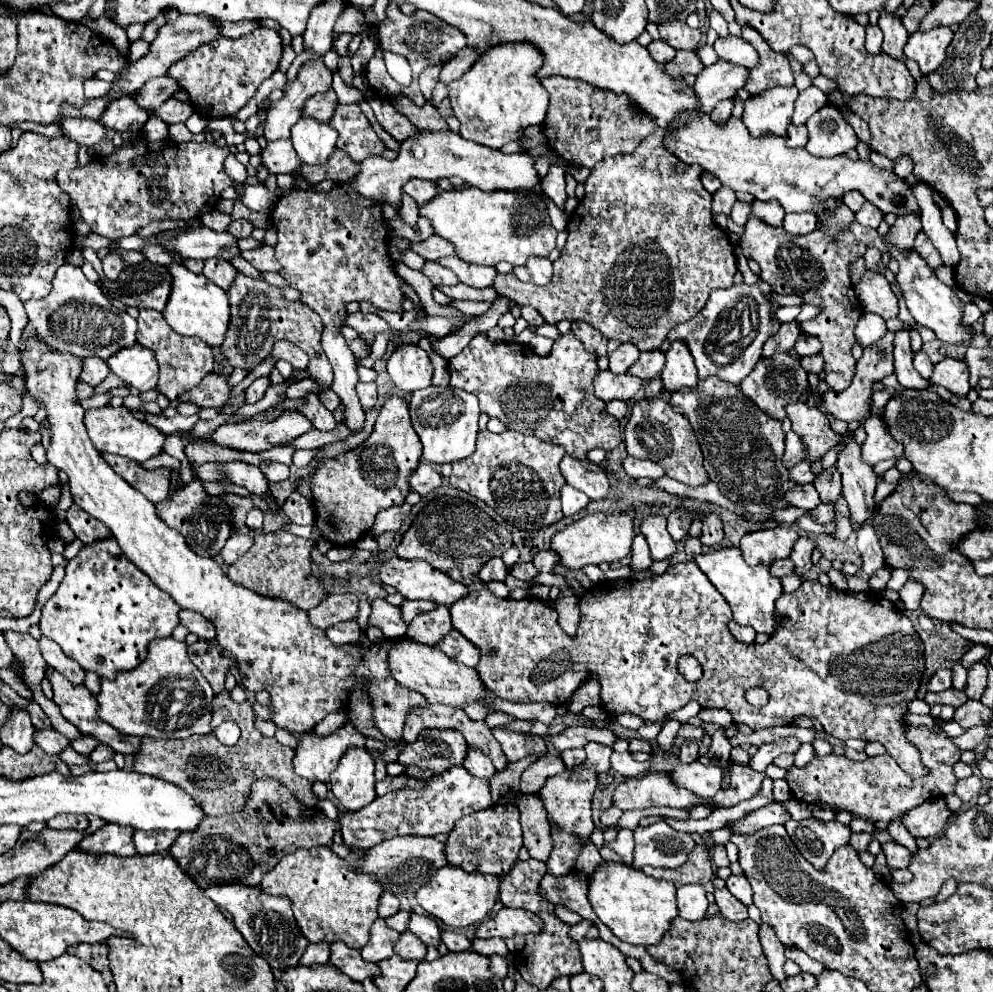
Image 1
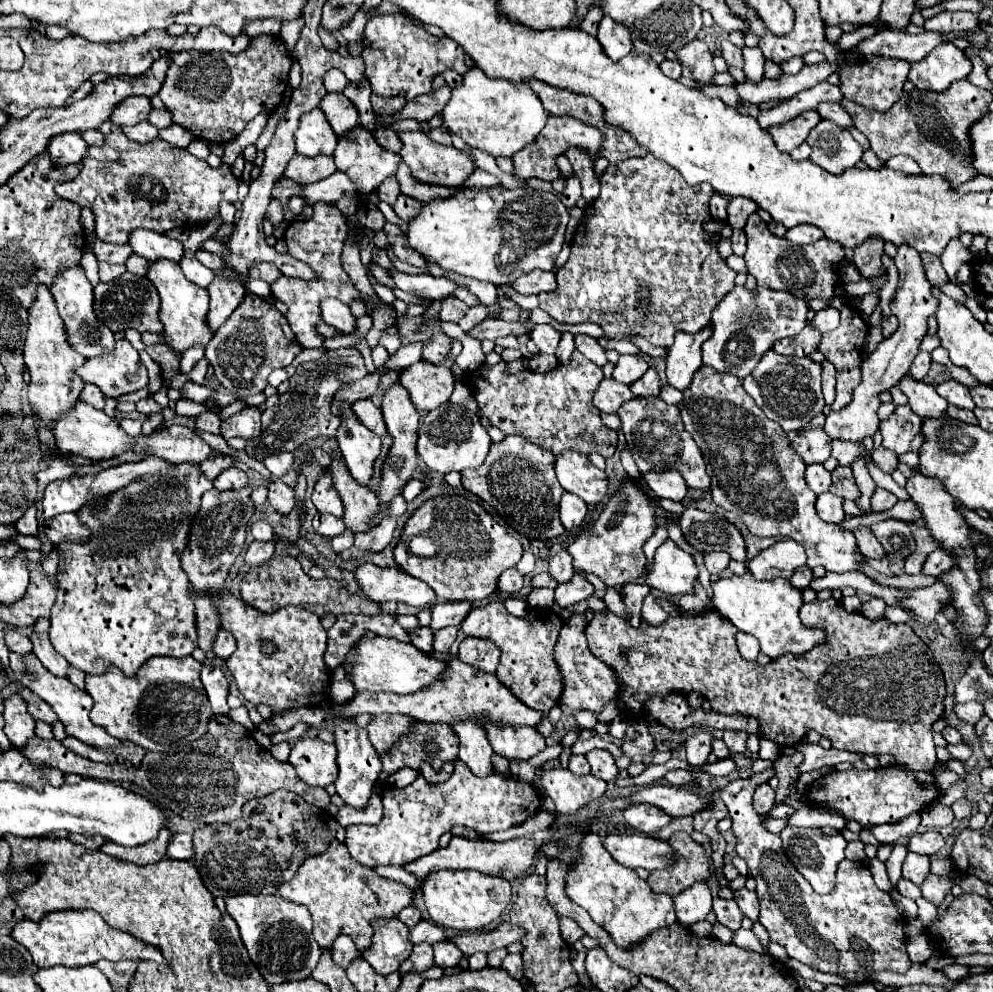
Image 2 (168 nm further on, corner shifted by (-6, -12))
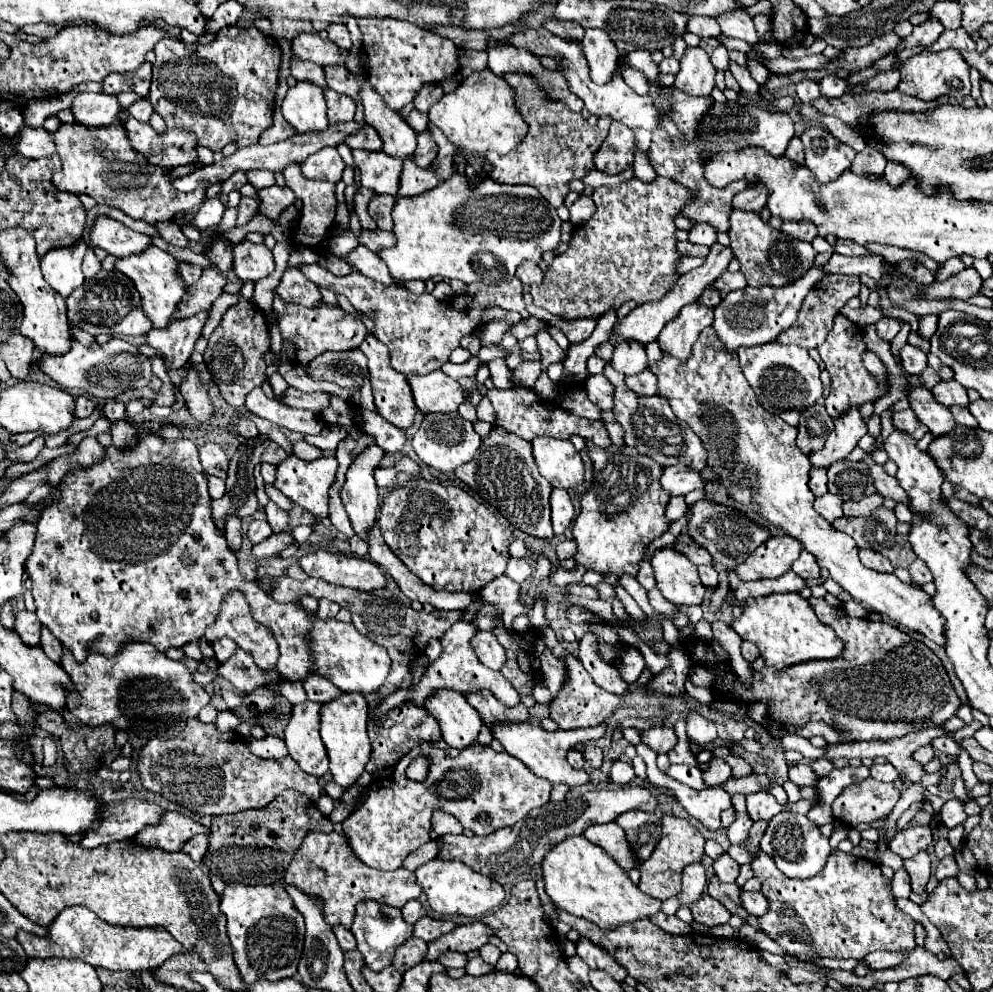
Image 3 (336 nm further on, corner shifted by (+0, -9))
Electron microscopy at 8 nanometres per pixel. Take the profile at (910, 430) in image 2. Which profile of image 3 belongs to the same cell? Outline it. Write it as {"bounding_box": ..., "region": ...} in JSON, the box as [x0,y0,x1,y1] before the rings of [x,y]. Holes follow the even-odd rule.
{"bounding_box":[892,409,928,439],"region":[[[906,409],[906,411],[900,411],[900,413],[894,413],[892,415],[892,425],[896,431],[902,431],[906,435],[910,435],[912,439],[922,439],[928,429],[916,419],[916,415],[912,413],[912,409]]]}

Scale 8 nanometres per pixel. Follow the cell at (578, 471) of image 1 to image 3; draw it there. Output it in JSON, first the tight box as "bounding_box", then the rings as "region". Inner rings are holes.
{"bounding_box":[532,437,584,489],"region":[[[536,437],[536,441],[532,441],[532,451],[540,475],[554,487],[574,489],[584,483],[584,461],[570,441]]]}

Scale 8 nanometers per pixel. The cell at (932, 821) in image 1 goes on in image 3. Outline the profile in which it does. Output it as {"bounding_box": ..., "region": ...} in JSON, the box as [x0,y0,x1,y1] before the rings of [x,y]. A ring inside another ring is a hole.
{"bounding_box":[890,827,932,859],"region":[[[910,827],[896,833],[896,837],[890,841],[890,849],[900,855],[902,859],[914,857],[920,851],[926,851],[932,845],[932,827]]]}

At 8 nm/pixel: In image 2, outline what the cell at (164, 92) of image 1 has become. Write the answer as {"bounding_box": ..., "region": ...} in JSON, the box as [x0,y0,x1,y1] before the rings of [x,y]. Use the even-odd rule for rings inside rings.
{"bounding_box":[110,96,150,126],"region":[[[128,96],[124,98],[110,114],[110,122],[116,126],[134,126],[150,114],[150,100],[144,96]]]}

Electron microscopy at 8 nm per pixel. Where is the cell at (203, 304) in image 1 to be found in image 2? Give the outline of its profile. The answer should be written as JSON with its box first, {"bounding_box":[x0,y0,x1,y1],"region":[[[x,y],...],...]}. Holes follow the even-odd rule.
{"bounding_box":[146,260,214,352],"region":[[[156,260],[148,264],[146,270],[146,278],[156,286],[158,296],[160,296],[160,322],[164,326],[164,338],[166,342],[178,350],[184,352],[188,350],[192,344],[208,344],[210,336],[214,336],[214,332],[210,332],[210,328],[206,328],[206,312],[208,312],[208,292],[206,288],[200,288],[196,284],[192,284],[184,274],[180,264],[172,262],[172,260]]]}

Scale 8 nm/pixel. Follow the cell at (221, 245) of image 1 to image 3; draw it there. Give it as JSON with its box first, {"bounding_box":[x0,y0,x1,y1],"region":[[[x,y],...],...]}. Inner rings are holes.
{"bounding_box":[90,217,152,257],"region":[[[98,217],[96,225],[90,235],[90,245],[102,247],[110,255],[116,257],[128,257],[132,253],[142,253],[152,239],[144,233],[136,233],[130,227],[126,227],[120,221],[114,221],[110,217]]]}

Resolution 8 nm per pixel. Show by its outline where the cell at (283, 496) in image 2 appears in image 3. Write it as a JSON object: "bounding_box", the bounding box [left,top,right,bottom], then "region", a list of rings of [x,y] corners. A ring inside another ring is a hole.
{"bounding_box":[264,501,288,533],"region":[[[270,501],[270,503],[264,507],[264,511],[266,511],[266,519],[268,519],[272,531],[274,531],[274,533],[284,531],[284,527],[288,525],[288,513],[286,513],[284,509],[280,509],[274,501]]]}

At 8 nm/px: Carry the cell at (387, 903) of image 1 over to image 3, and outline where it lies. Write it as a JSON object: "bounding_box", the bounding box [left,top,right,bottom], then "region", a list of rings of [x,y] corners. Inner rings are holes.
{"bounding_box":[402,901,426,925],"region":[[[408,901],[404,907],[402,907],[402,917],[404,917],[404,921],[406,923],[410,923],[410,925],[414,925],[420,917],[424,917],[426,915],[426,909],[422,907],[422,903],[420,901]]]}

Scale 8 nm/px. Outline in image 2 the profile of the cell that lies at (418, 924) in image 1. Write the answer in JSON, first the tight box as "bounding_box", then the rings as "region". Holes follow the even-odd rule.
{"bounding_box":[434,940,462,968],"region":[[[450,940],[434,946],[434,960],[436,960],[436,966],[440,966],[440,968],[458,966],[460,958],[462,958],[462,952]]]}

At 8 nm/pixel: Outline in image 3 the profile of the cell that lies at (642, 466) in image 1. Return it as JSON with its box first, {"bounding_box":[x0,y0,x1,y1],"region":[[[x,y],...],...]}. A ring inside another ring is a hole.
{"bounding_box":[660,465,702,497],"region":[[[684,465],[676,467],[664,467],[664,473],[660,475],[660,485],[670,497],[686,495],[688,491],[702,487],[702,477],[698,471],[688,469]]]}

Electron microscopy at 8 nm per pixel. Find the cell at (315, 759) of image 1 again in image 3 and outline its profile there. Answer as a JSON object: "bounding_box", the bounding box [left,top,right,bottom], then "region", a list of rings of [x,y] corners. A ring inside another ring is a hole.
{"bounding_box":[284,701,328,777],"region":[[[306,701],[294,705],[290,723],[284,731],[288,753],[298,761],[300,769],[314,777],[328,773],[328,755],[320,737],[320,705],[318,701]]]}

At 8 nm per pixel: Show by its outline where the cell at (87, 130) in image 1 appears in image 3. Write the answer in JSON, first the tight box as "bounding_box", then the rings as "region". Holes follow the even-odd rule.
{"bounding_box":[4,127,56,157],"region":[[[24,127],[18,133],[18,145],[14,149],[4,149],[6,155],[20,153],[24,157],[52,157],[56,155],[56,143],[52,141],[52,133],[44,127]]]}

